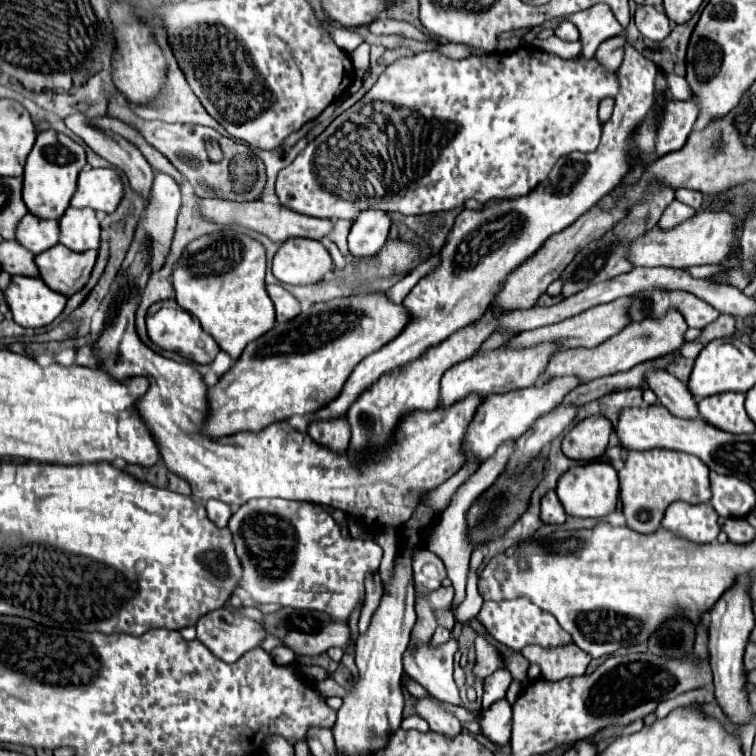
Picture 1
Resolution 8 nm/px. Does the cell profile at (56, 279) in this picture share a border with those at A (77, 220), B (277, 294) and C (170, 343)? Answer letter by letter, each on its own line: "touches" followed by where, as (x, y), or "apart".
A: touches (76, 250)
B: apart
C: apart

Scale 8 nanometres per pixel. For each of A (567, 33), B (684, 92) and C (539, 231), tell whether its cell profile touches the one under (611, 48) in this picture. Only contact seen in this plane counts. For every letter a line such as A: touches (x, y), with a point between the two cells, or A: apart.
A: apart
B: apart
C: touches (623, 56)

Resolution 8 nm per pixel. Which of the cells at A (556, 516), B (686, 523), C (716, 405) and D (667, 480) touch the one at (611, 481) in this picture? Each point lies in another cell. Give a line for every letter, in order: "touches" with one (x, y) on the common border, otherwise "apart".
A: touches (561, 502)
B: apart
C: apart
D: touches (619, 486)

